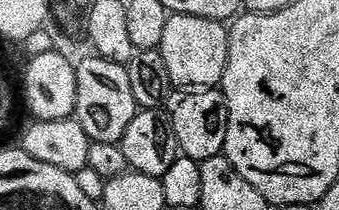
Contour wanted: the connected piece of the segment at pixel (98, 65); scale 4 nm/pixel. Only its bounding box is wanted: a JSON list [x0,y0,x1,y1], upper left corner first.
[75,55,139,144]

